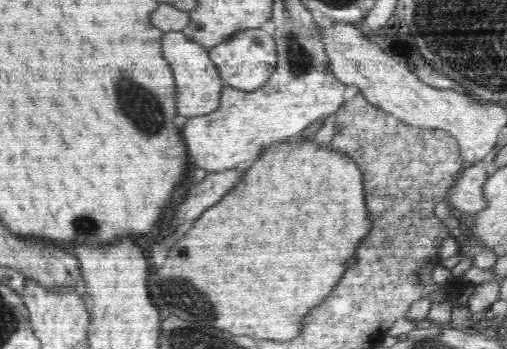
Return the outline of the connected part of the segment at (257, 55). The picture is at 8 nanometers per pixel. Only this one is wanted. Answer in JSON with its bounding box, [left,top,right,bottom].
[209,27,278,92]

